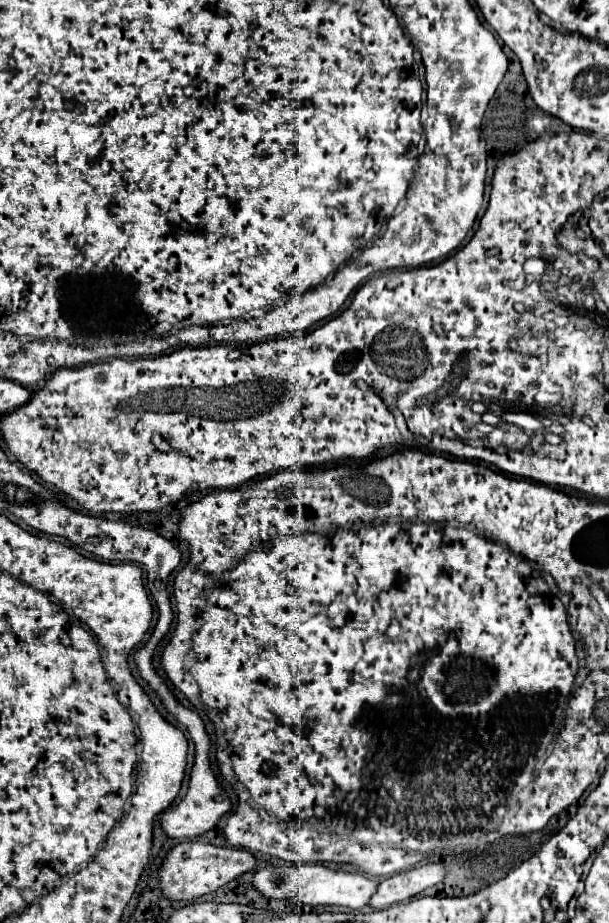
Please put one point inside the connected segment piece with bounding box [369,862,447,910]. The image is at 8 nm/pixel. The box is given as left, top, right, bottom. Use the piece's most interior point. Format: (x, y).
(397, 888)

